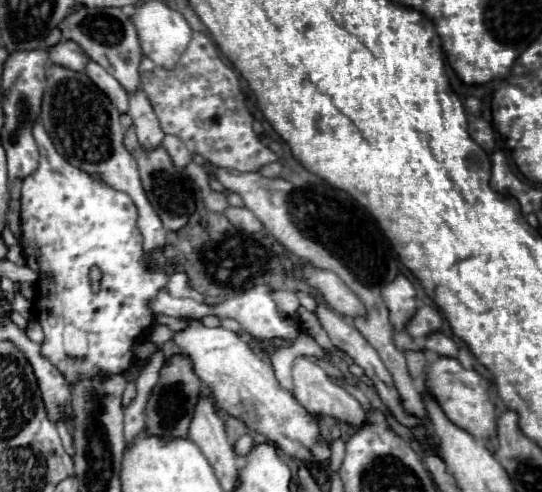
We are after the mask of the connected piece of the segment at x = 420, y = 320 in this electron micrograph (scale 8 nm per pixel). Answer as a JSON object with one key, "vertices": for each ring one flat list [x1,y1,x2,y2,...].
{"vertices":[[422,305,408,323,408,333,414,339,424,339,430,335,430,331,442,331,442,315,436,307]]}

